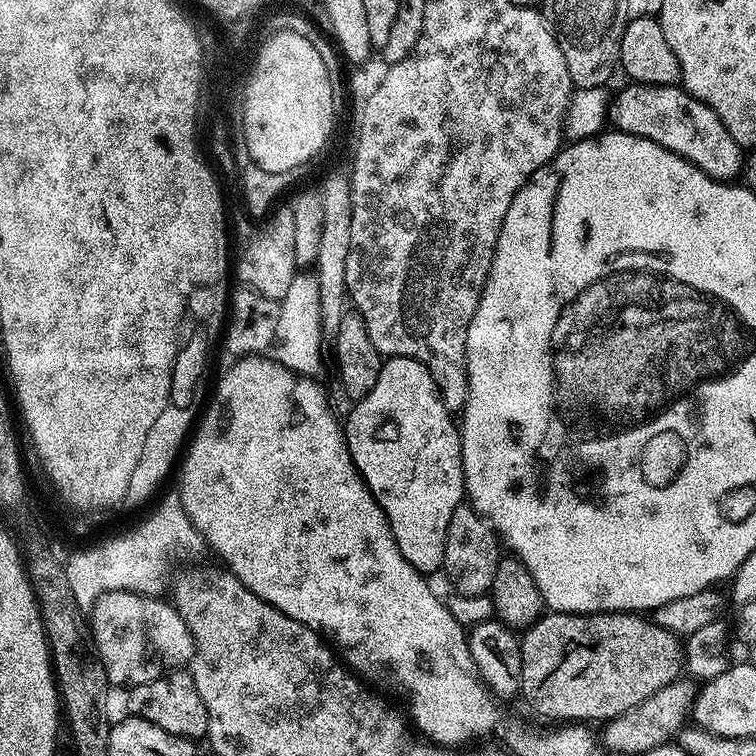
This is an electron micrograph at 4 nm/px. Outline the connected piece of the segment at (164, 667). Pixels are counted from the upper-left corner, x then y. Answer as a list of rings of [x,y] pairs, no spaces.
[[[107,591],[89,611],[89,624],[108,683],[133,688],[185,667],[195,648],[193,636],[173,605],[143,593]]]

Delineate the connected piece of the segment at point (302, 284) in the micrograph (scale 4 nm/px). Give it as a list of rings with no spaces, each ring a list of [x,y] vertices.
[[[308,270],[297,271],[290,282],[290,290],[279,300],[277,334],[274,356],[280,363],[299,373],[300,376],[319,377],[324,368],[324,339],[322,302],[318,296],[318,278]]]

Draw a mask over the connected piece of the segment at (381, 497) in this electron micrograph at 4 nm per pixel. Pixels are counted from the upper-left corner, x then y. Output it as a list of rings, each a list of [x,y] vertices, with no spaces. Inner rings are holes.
[[[405,356],[387,357],[384,360],[382,370],[378,374],[378,382],[374,382],[374,390],[370,390],[370,394],[366,394],[366,398],[355,401],[351,407],[352,413],[349,414],[348,420],[346,416],[346,423],[343,425],[344,440],[348,444],[348,453],[354,462],[354,466],[360,472],[360,477],[363,478],[366,486],[374,494],[378,506],[382,506],[382,510],[390,522],[390,530],[394,534],[394,542],[398,542],[398,550],[402,550],[402,558],[406,558],[406,562],[410,562],[410,566],[414,566],[421,574],[429,574],[428,572],[439,573],[444,566],[446,526],[450,526],[450,514],[454,514],[454,510],[466,496],[464,490],[464,463],[462,462],[460,429],[457,421],[454,419],[453,413],[449,412],[447,406],[442,402],[440,391],[430,374],[430,370],[426,370],[426,366],[422,366],[422,362],[418,362],[414,358],[406,358]]]

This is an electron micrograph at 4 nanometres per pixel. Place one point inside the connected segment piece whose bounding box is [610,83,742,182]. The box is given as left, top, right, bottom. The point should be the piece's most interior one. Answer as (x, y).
(668, 115)

